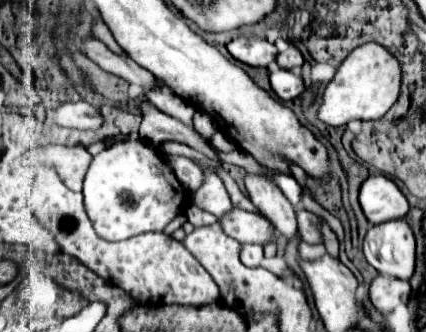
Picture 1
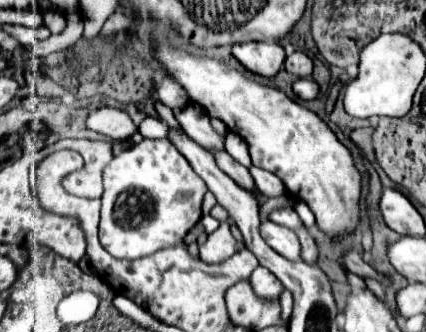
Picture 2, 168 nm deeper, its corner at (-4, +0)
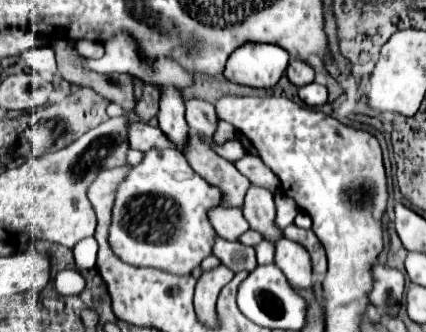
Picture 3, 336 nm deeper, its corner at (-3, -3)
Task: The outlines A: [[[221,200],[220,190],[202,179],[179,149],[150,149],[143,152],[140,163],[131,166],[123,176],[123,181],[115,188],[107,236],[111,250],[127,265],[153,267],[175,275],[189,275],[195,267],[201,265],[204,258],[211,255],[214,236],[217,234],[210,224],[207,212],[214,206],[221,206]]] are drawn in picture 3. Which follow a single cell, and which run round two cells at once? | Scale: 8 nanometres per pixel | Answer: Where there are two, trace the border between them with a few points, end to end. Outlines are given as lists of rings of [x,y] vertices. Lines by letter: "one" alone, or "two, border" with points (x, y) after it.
A: one

